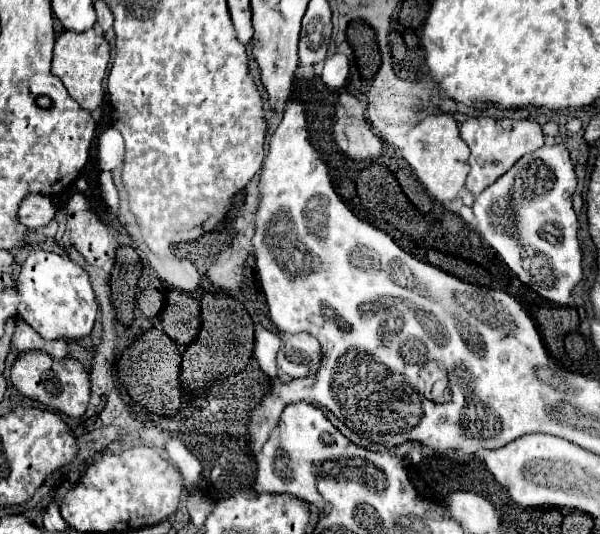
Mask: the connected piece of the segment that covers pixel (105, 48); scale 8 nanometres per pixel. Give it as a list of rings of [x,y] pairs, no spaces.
[[[95,29],[87,31],[63,31],[53,49],[53,67],[51,73],[61,79],[67,93],[87,111],[97,109],[103,103],[103,77],[109,65],[109,43],[103,35],[99,35]]]

